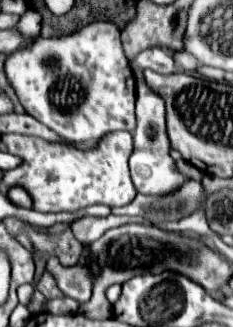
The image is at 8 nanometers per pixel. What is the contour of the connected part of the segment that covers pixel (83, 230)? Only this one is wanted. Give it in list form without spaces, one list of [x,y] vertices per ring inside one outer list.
[[[86,216],[82,220],[76,220],[76,224],[72,226],[72,232],[74,236],[82,242],[82,244],[92,244],[94,240],[98,240],[108,228],[114,228],[114,226],[120,226],[120,224],[126,224],[126,216],[106,216],[106,218],[92,218],[92,216]]]

